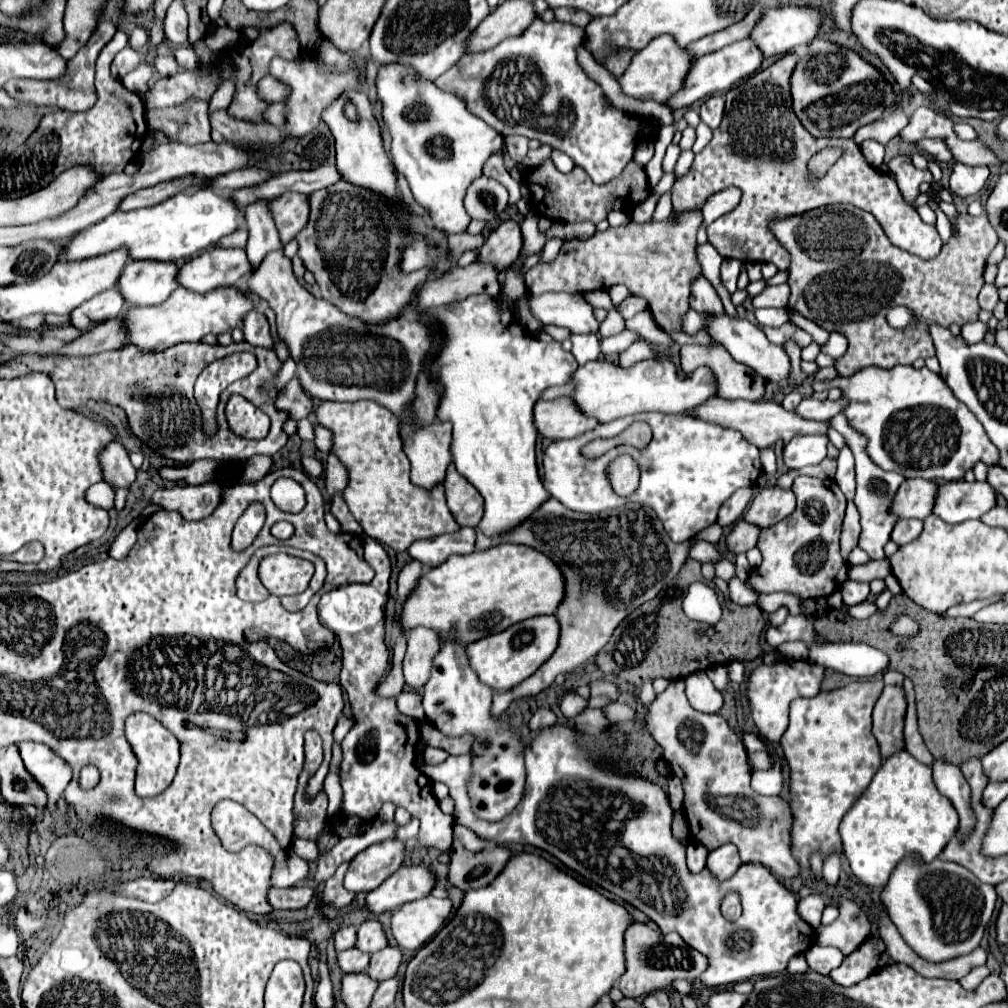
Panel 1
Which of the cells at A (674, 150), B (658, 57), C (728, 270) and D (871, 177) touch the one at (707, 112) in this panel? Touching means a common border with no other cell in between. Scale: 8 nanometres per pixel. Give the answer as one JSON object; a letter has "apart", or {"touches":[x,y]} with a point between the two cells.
{"A":"apart","B":"apart","C":"apart","D":{"touches":[723,113]}}

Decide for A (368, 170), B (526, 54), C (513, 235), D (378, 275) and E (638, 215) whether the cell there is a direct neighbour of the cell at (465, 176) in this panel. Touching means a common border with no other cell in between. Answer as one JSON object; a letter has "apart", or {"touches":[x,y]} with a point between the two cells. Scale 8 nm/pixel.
{"A":{"touches":[388,153]},"B":{"touches":[468,108]},"C":"apart","D":{"touches":[437,228]},"E":"apart"}

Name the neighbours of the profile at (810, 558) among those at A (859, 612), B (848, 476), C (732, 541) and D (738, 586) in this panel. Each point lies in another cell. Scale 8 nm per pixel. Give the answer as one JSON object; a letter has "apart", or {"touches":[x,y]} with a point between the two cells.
{"A":"apart","B":{"touches":[840,489]},"C":{"touches":[757,537]},"D":{"touches":[752,587]}}

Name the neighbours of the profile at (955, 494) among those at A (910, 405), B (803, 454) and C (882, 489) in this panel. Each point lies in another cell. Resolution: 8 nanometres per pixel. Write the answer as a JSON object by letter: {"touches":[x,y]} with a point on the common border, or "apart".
{"A":{"touches":[951,481]},"B":"apart","C":"apart"}

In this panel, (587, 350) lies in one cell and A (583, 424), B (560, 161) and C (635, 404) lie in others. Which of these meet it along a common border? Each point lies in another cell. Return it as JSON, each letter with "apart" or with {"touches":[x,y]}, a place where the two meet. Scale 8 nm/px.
{"A":"apart","B":"apart","C":{"touches":[589,361]}}

